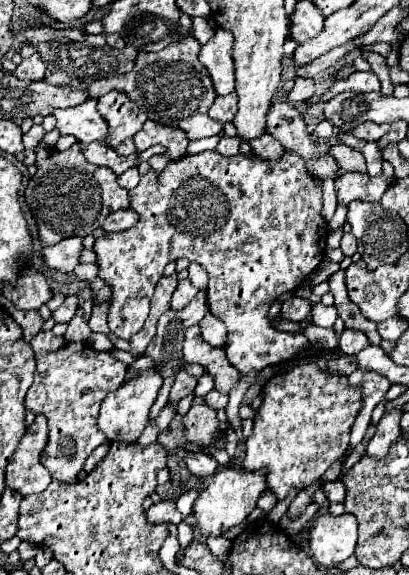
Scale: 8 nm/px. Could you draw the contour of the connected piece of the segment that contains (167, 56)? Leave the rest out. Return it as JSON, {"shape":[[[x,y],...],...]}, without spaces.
{"shape":[[[188,37],[158,53],[138,53],[132,71],[114,75],[110,79],[98,79],[90,83],[86,91],[90,91],[90,97],[96,99],[112,89],[122,91],[148,115],[148,119],[158,121],[162,125],[180,127],[190,139],[218,135],[222,131],[222,123],[208,117],[208,109],[216,99],[216,91],[212,87],[206,67],[198,61],[200,49],[202,45],[198,43],[198,39]]]}

